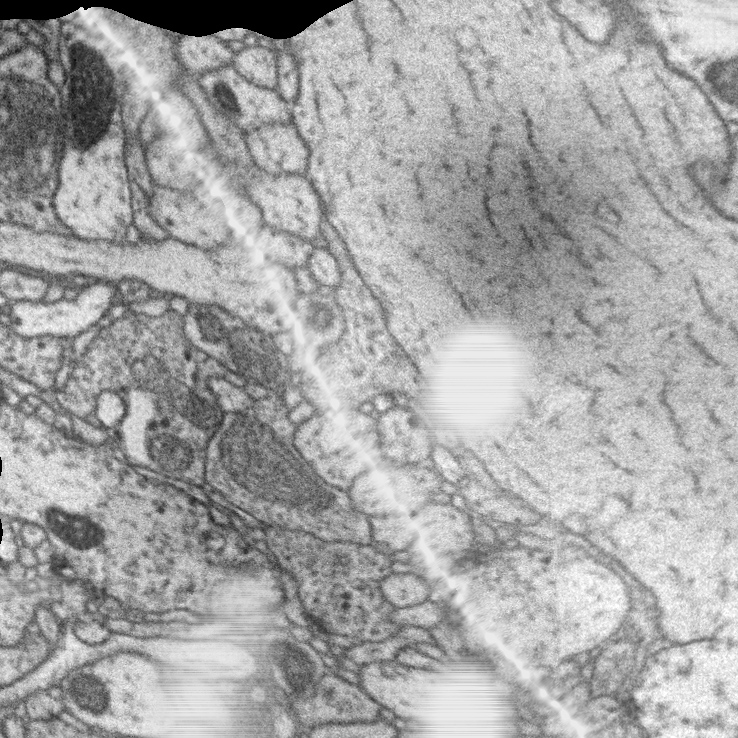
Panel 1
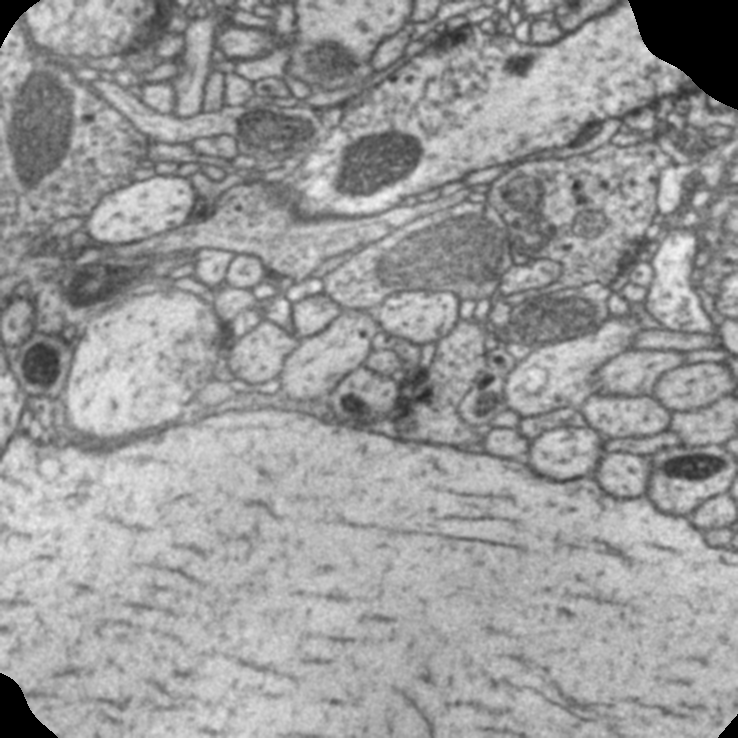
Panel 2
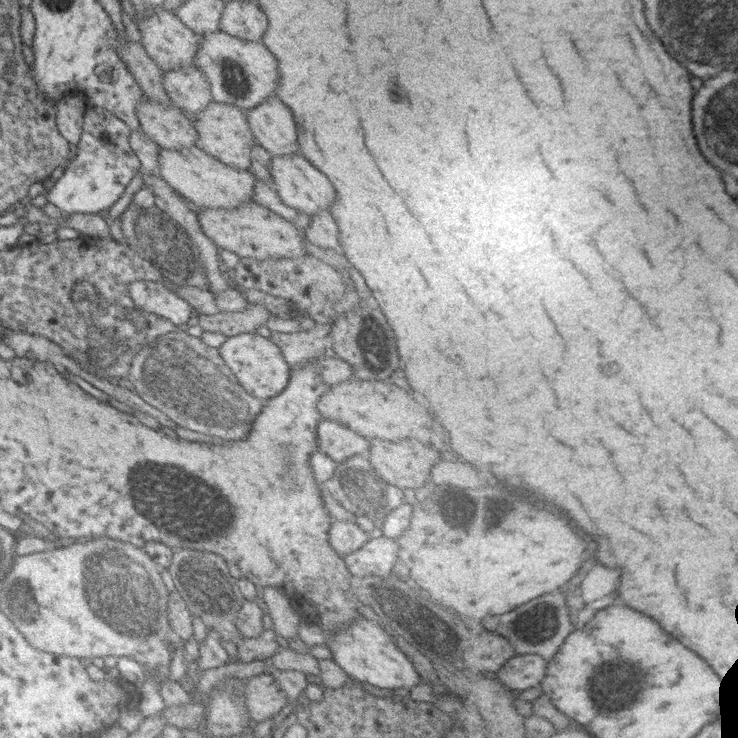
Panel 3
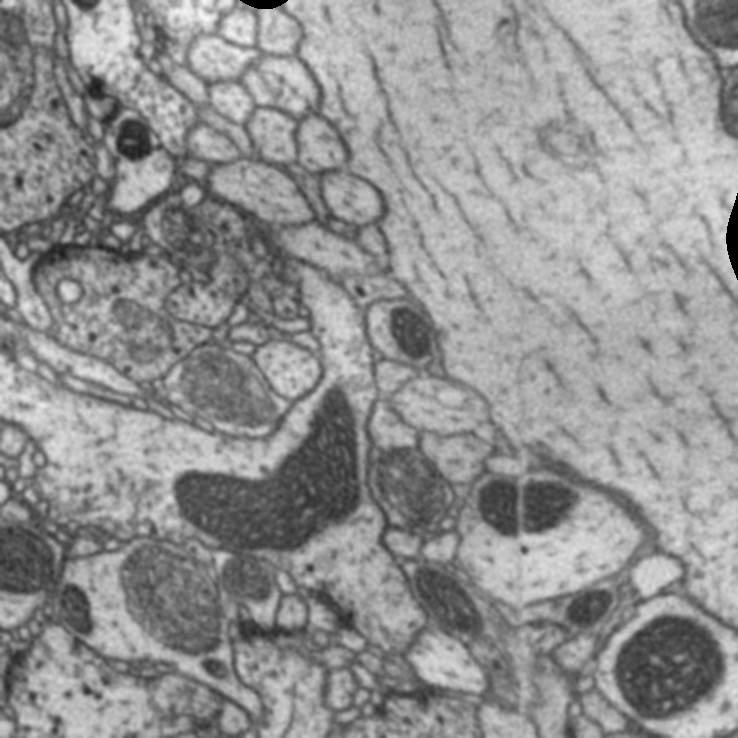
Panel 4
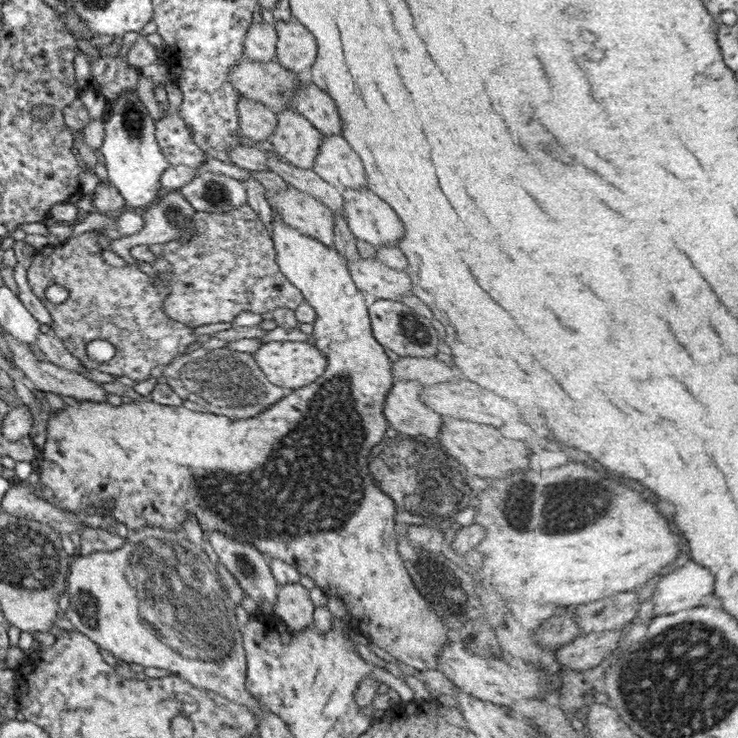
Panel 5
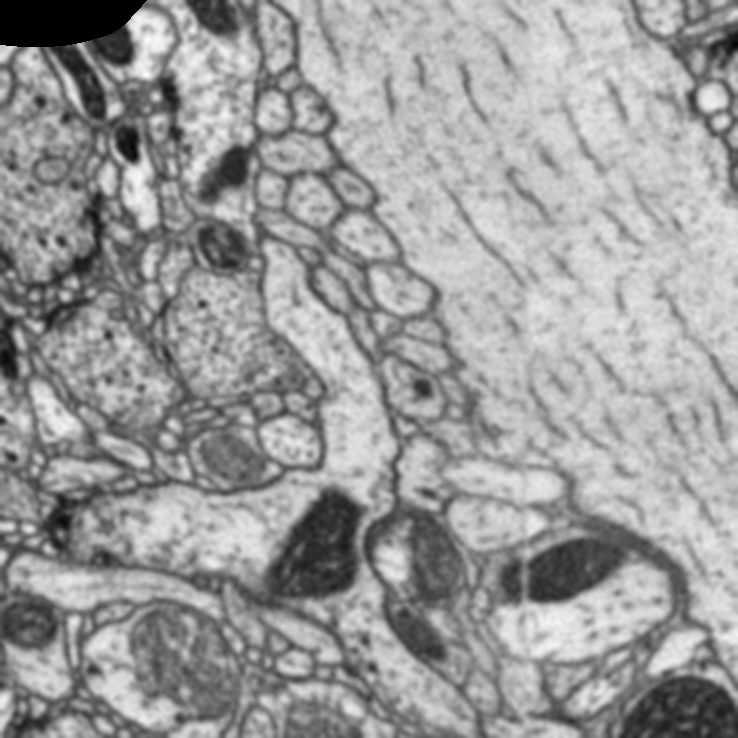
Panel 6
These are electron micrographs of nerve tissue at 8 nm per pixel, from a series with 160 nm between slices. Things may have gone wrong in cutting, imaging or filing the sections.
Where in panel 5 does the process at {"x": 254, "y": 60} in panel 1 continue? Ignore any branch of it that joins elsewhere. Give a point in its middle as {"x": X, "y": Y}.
{"x": 296, "y": 48}

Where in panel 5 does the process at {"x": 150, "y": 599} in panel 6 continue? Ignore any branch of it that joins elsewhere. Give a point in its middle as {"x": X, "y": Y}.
{"x": 19, "y": 501}

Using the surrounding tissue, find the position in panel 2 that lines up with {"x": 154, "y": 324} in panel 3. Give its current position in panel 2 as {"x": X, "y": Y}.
{"x": 517, "y": 257}

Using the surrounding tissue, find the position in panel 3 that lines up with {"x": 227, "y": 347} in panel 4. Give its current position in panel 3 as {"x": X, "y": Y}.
{"x": 192, "y": 343}

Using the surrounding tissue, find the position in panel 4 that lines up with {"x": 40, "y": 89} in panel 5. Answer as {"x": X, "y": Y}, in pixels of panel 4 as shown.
{"x": 38, "y": 77}

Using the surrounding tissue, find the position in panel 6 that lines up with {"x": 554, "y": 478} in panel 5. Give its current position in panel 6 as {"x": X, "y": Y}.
{"x": 538, "y": 547}

